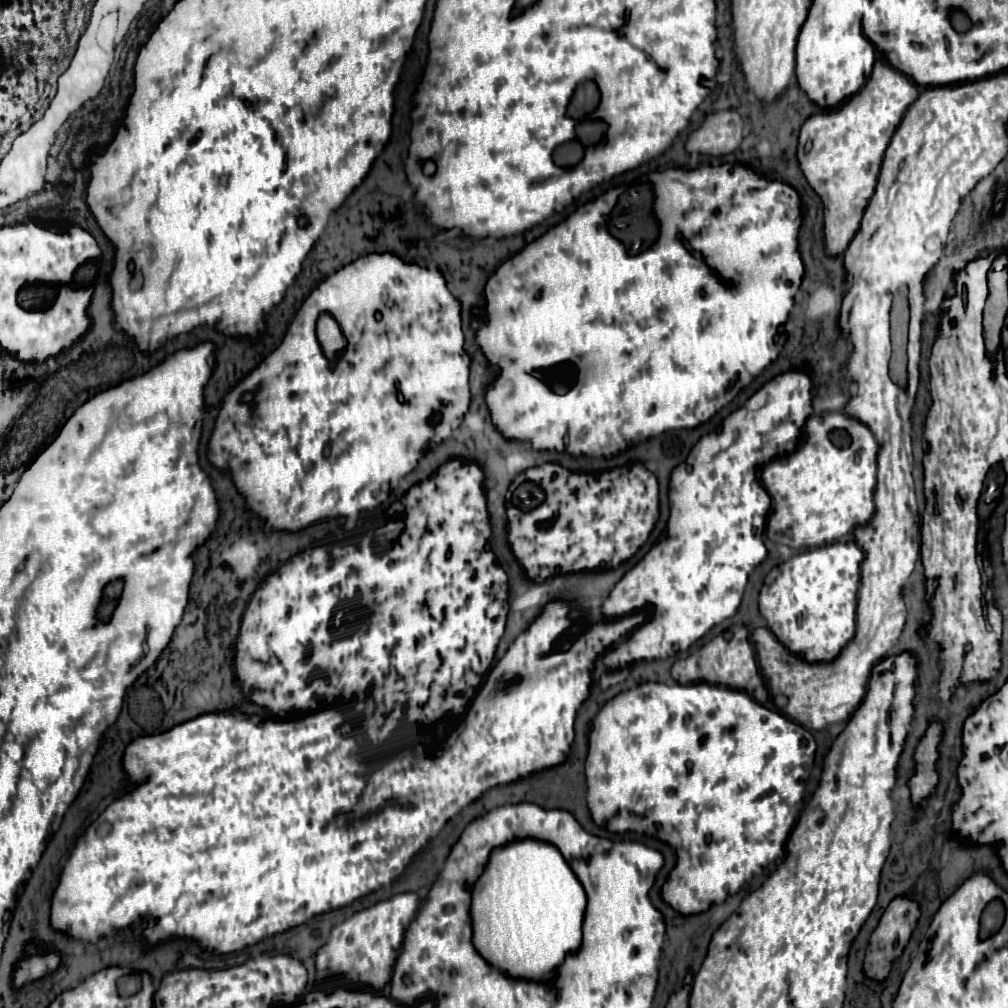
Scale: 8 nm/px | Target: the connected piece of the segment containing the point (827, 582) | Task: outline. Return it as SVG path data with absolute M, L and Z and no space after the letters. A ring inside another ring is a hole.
M835 542L823 548L805 550L795 554L785 564L773 568L765 584L759 592L759 610L767 620L769 630L791 650L807 662L831 662L839 650L853 638L855 634L855 610L857 610L857 586L861 578L861 562L865 554L857 546L857 542Z

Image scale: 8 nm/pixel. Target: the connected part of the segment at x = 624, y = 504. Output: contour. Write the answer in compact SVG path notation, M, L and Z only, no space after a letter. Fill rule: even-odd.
M641 462L627 468L613 468L599 478L571 472L561 464L543 464L525 474L525 484L519 480L519 484L511 486L511 494L507 494L507 516L511 550L531 580L541 582L559 570L561 574L579 570L609 570L631 558L655 528L659 520L659 484L655 474L649 472ZM529 480L543 488L543 500L519 500L527 496L523 490L531 488ZM517 486L521 496L513 496L513 488Z

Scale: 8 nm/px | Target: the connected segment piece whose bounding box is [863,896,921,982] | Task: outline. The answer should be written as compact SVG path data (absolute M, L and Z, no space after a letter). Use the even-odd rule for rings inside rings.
M895 896L889 906L885 908L879 924L875 926L875 930L871 932L869 936L869 944L865 948L865 960L863 960L863 972L867 978L871 980L877 980L877 982L883 982L893 966L893 962L901 956L903 948L907 946L909 938L911 938L911 932L919 920L919 914L921 914L921 906L907 898L907 896Z

